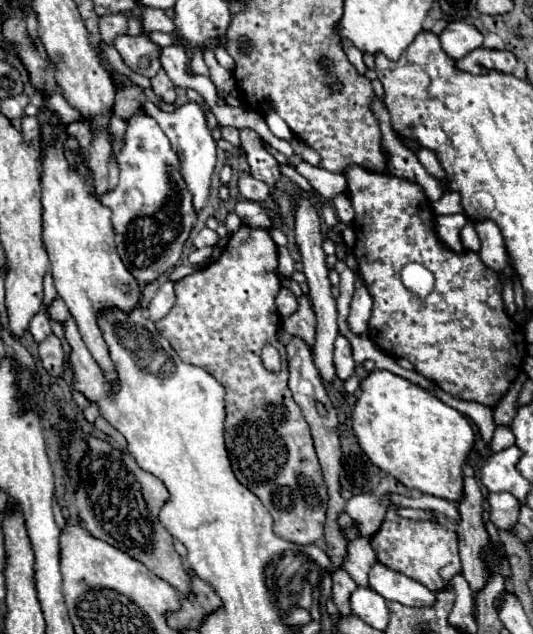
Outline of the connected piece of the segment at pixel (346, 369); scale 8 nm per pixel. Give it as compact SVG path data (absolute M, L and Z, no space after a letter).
M338 335L334 341L334 367L336 367L336 375L346 381L352 373L354 373L354 359L352 359L352 347L350 341L344 335Z

